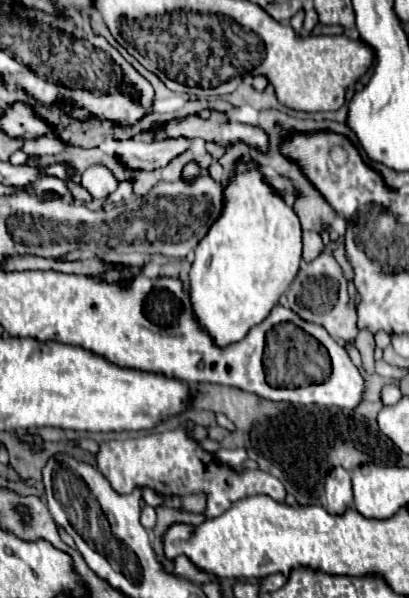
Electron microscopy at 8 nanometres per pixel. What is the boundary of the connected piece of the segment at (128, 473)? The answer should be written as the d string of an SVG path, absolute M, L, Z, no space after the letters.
M180 426L178 430L166 434L148 434L138 440L102 442L100 452L96 456L98 468L118 492L130 492L134 486L154 488L162 496L186 496L192 492L206 492L208 518L220 516L234 502L252 494L268 494L274 500L284 502L286 490L278 478L262 470L246 470L242 474L232 472L228 466L218 464L212 454L200 450L198 444L186 436L186 432L188 426Z

